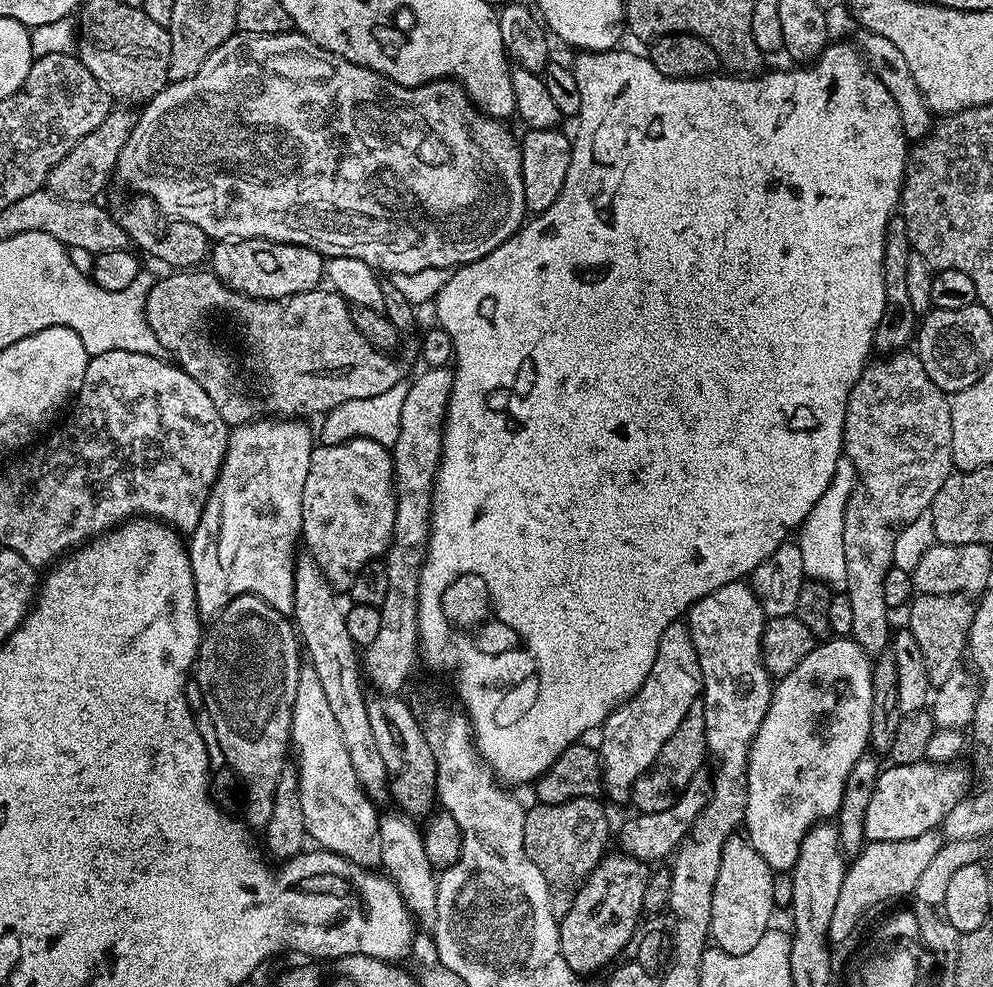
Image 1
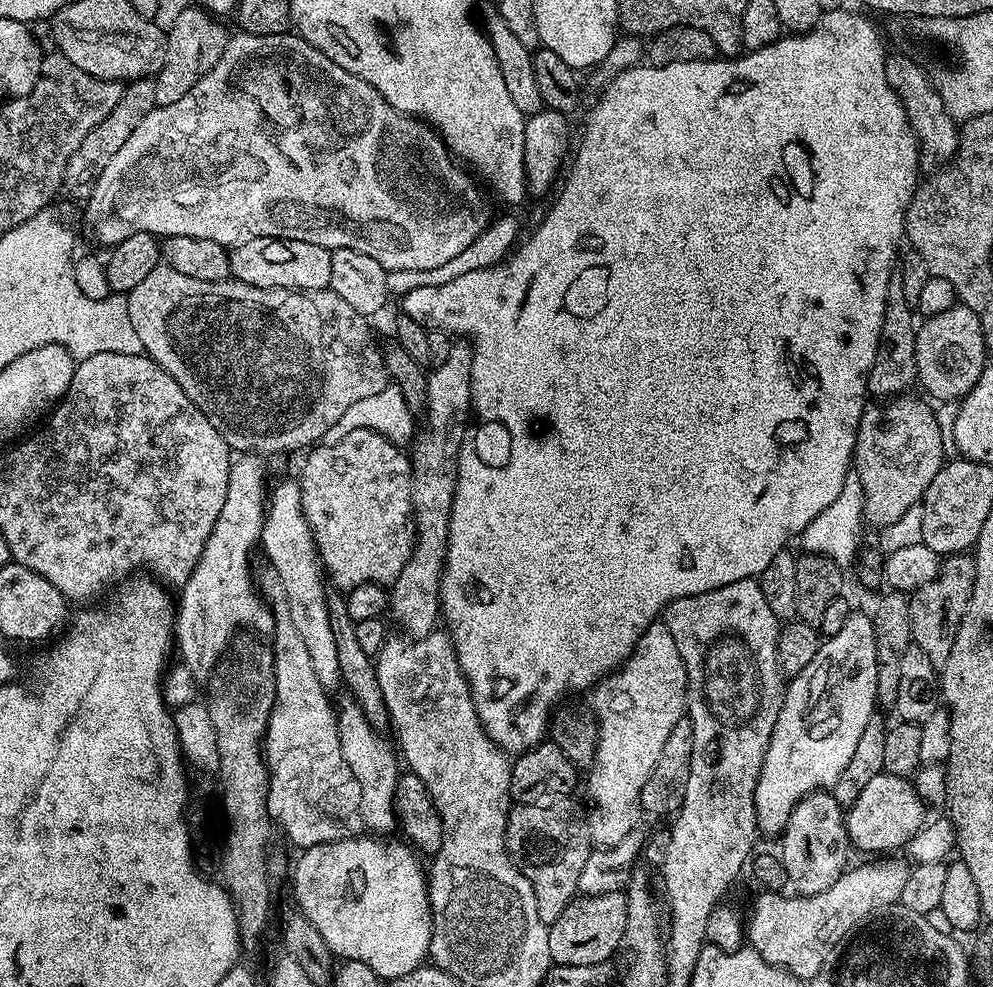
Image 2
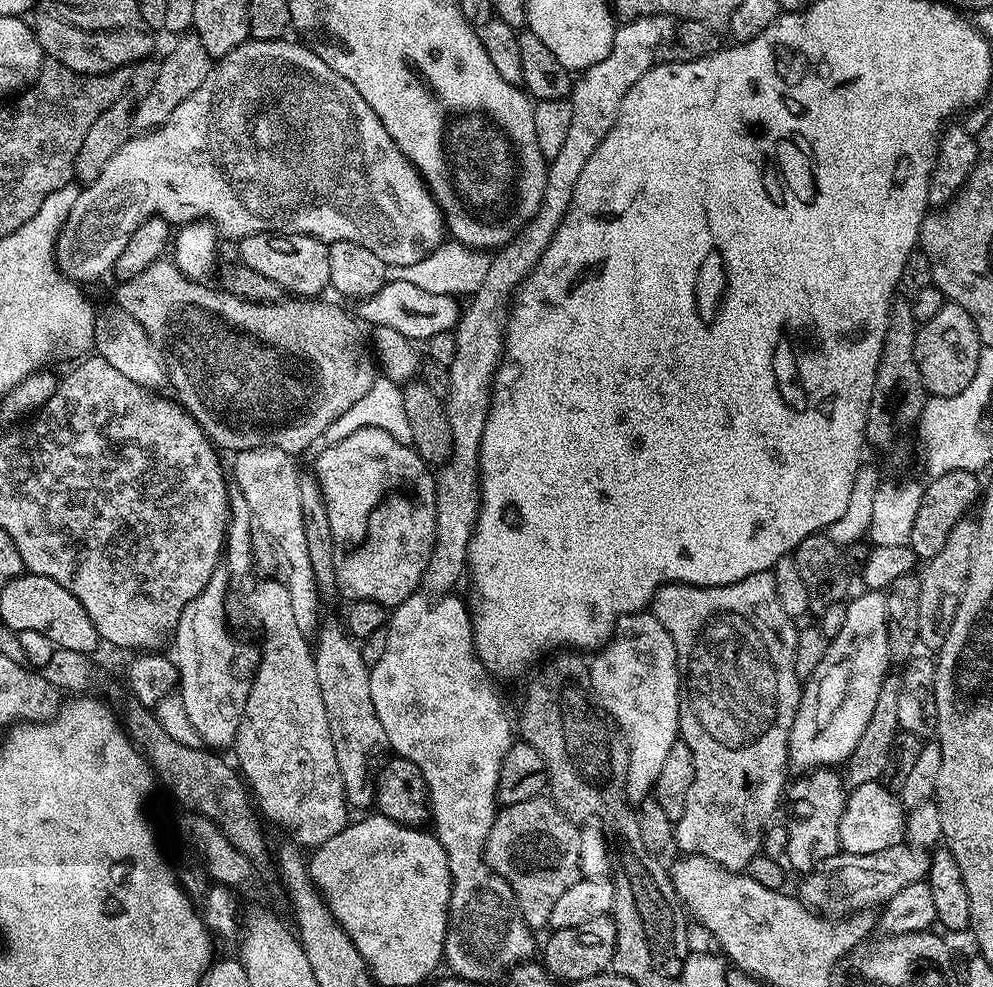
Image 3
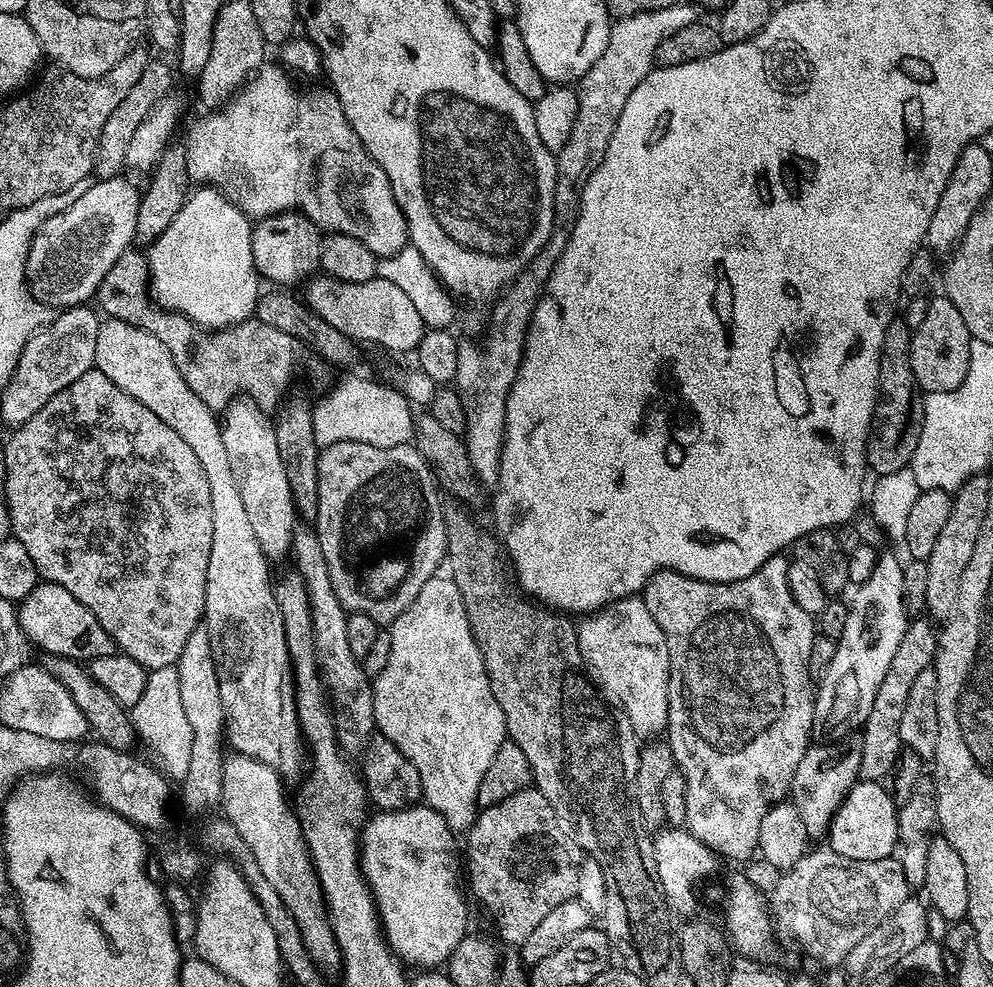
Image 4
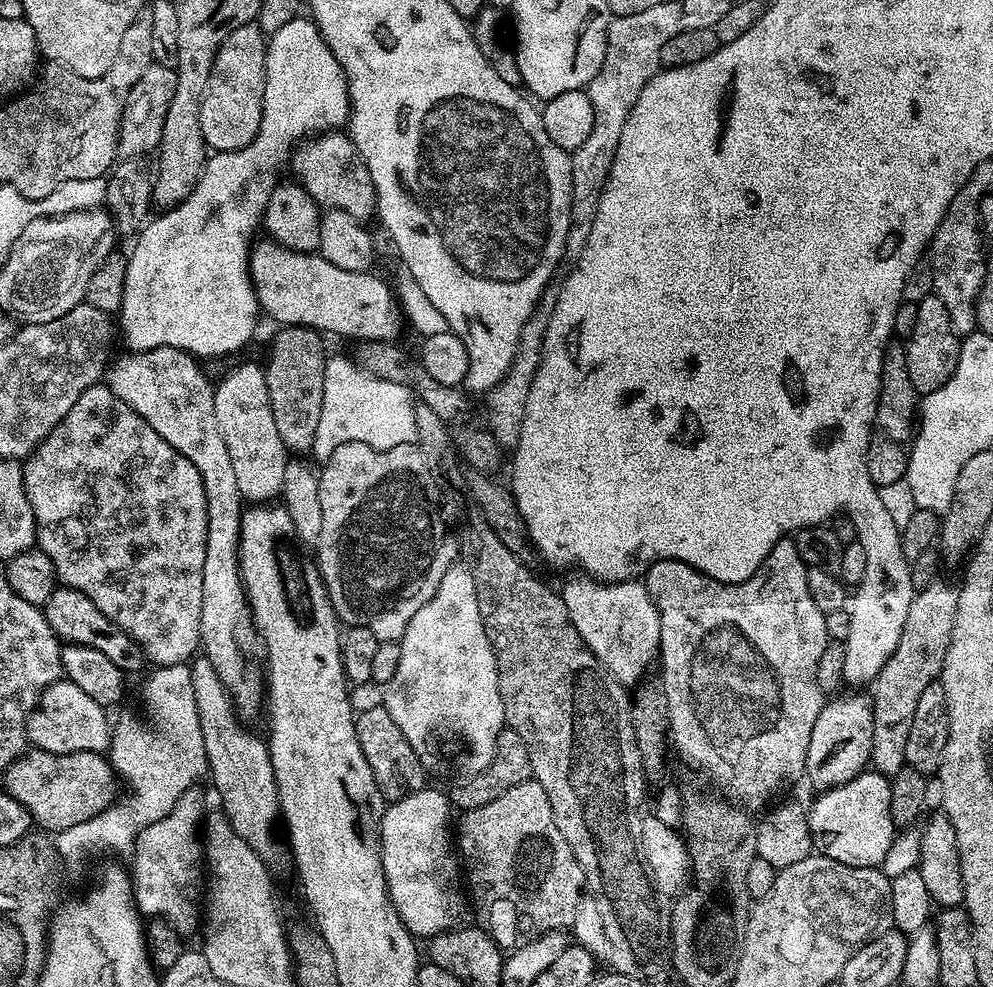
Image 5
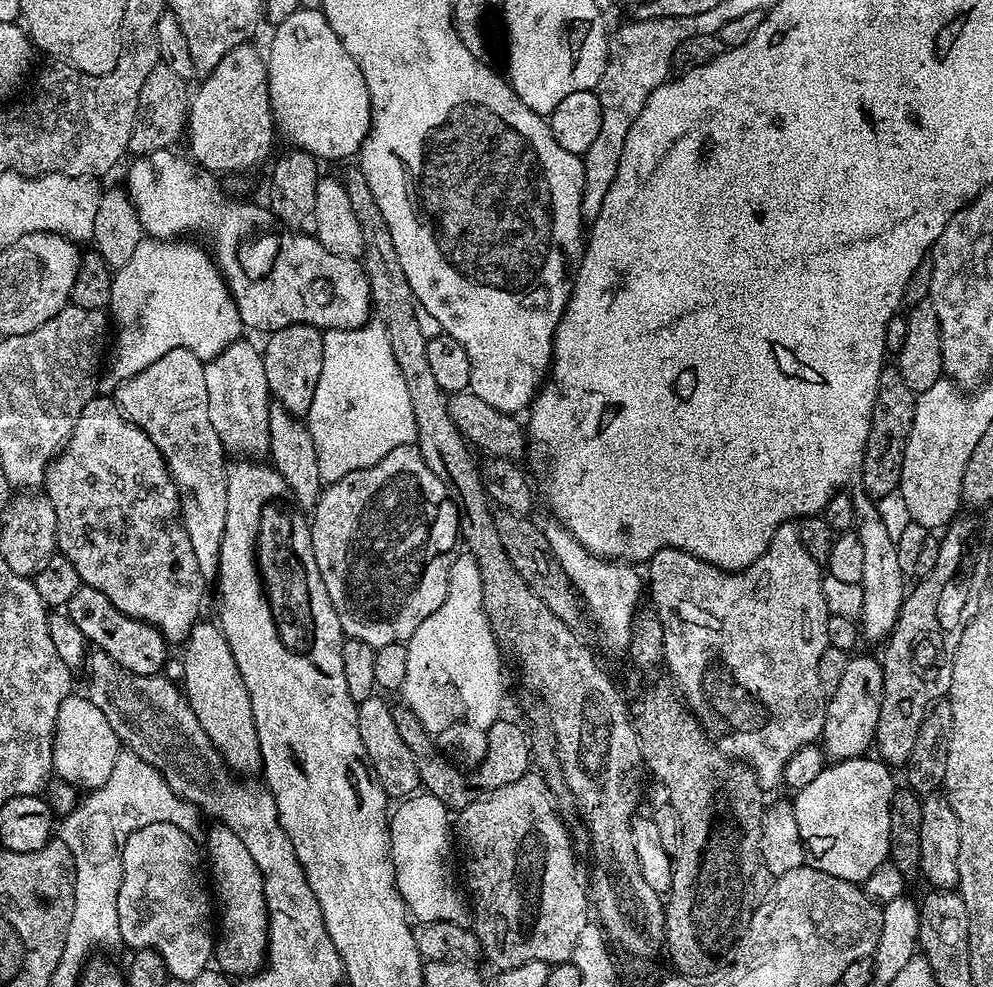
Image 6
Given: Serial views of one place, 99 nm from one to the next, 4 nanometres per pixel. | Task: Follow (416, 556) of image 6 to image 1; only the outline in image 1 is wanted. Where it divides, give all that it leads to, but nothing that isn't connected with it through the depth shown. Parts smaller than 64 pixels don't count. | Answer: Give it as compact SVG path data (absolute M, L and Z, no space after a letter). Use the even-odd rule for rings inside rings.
M354 438L341 444L320 444L310 454L310 474L302 486L302 544L318 562L326 582L337 594L347 593L358 570L371 560L380 560L392 544L396 485L392 482L392 453L370 438Z

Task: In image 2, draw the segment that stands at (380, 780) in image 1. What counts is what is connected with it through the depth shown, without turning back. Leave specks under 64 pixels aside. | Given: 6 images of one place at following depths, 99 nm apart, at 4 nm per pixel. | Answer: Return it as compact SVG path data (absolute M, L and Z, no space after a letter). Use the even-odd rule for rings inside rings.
M295 479L284 480L273 488L271 485L266 496L259 547L262 552L264 548L272 563L269 564L271 571L282 582L282 590L286 590L290 622L294 622L294 630L298 630L306 651L310 653L310 662L314 666L314 674L318 674L318 682L322 682L325 690L332 690L342 679L338 666L338 646L334 646L334 634L330 631L329 615L326 614L326 574L322 569L320 556L316 553L316 539L312 537L312 531L304 517L300 485Z

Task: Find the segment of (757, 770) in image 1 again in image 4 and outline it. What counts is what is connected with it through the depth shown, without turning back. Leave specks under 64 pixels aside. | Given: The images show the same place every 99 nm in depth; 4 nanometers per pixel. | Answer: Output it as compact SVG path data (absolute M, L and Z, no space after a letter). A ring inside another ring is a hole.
M888 552L885 556L883 553L872 571L870 587L857 591L860 593L856 601L848 604L846 630L842 630L842 638L836 641L834 662L830 662L816 688L812 730L821 741L843 740L863 729L866 718L870 718L870 706L874 706L878 686L882 686L882 677L910 623L910 615L904 608L903 570L902 560L894 553Z

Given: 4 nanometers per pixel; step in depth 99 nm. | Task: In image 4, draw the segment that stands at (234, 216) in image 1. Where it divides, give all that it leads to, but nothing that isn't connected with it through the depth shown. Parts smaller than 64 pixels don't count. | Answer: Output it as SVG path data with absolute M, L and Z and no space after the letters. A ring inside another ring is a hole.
M271 62L265 63L227 104L209 111L207 114L204 114L208 116L193 122L192 129L188 132L188 142L186 141L189 181L195 182L200 186L215 186L219 188L228 199L236 203L250 218L273 216L279 212L301 212L303 216L313 220L325 233L341 232L352 238L358 238L377 258L398 254L409 243L408 223L404 217L404 211L400 209L398 202L392 196L390 178L386 178L382 166L378 166L378 162L366 150L366 146L358 138L358 134L354 134L354 130L342 110L336 93L331 90L325 90L325 92L304 92L299 96L296 93L295 86L292 85L291 78L293 79L293 77L283 67L280 68L275 68ZM123 175L112 176L108 180L93 182L90 190L78 198L65 212L54 214L42 222L28 247L28 257L24 267L24 278L29 292L35 300L51 306L56 310L84 306L96 295L96 287L106 278L106 270L118 262L123 252L129 251L135 241L135 222L138 219L138 208L141 189L135 188Z

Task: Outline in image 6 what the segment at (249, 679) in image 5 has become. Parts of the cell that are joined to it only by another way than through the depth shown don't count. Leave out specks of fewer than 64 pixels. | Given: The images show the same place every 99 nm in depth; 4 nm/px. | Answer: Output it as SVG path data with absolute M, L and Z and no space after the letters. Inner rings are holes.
M170 350L170 354L162 354L154 366L146 366L142 374L134 374L126 382L114 389L114 399L120 412L130 422L139 426L158 446L166 466L172 472L172 481L180 495L180 516L184 519L186 534L190 534L190 546L198 558L200 573L205 581L215 581L220 551L222 550L222 534L226 530L226 486L228 485L228 469L226 453L218 434L214 434L214 426L210 423L210 410L206 402L205 361L199 360L190 350Z

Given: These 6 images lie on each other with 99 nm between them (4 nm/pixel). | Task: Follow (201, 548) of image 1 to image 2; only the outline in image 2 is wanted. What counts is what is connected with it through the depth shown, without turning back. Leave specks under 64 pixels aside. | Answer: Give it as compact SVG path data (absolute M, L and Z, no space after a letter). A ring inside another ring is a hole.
M244 454L233 463L222 514L218 514L218 522L214 522L210 538L206 538L206 546L202 550L202 558L198 558L198 566L194 566L190 578L182 585L181 592L184 593L181 594L180 600L178 596L178 607L174 612L174 644L178 652L180 648L180 656L184 659L183 667L196 678L208 676L215 670L216 663L220 660L220 651L229 647L228 639L239 624L252 624L266 616L265 605L262 600L260 605L260 600L252 589L252 572L248 569L248 559L251 558L252 551L257 551L260 543L266 507L264 464L260 460L263 459L259 455Z

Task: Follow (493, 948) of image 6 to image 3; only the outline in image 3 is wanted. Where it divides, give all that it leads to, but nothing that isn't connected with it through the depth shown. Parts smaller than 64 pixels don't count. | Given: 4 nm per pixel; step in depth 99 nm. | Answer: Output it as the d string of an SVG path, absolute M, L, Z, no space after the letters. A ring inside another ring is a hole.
M533 798L503 805L490 826L490 834L484 843L484 863L514 890L516 905L520 907L522 918L533 930L539 930L540 927L543 929L547 925L550 910L554 910L554 902L558 902L558 898L562 898L562 894L566 894L566 890L570 890L570 886L574 886L574 882L581 879L581 829L575 826L577 827L548 798Z

